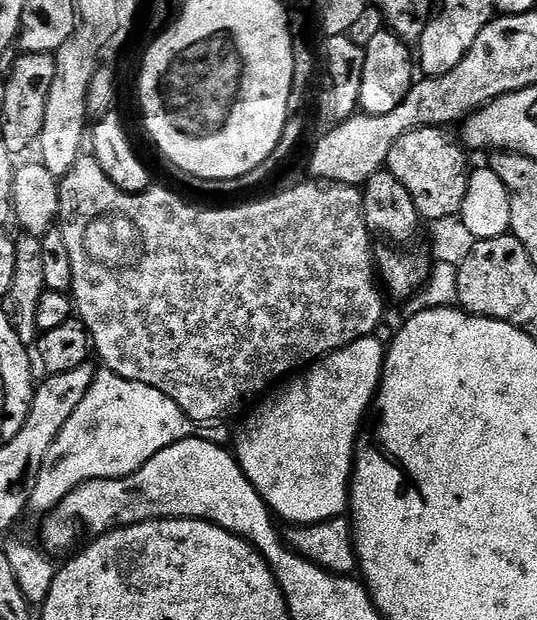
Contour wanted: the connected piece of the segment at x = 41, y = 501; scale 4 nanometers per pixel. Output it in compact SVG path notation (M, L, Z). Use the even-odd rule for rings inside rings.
M107 369L97 370L94 381L82 397L78 409L62 425L62 433L54 437L54 445L38 469L34 489L28 498L29 508L34 512L52 511L78 485L91 479L125 479L130 473L142 469L154 453L162 453L170 445L183 439L205 439L207 443L227 444L230 431L224 425L198 426L191 417L182 413L182 409L162 389L118 377L118 373Z

